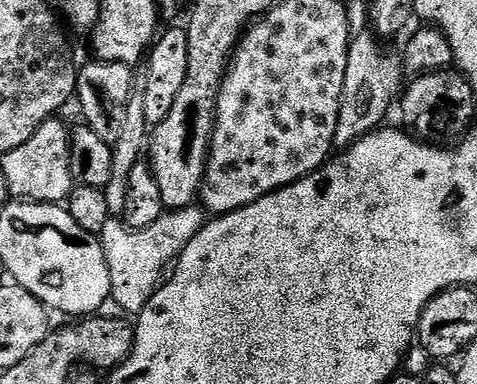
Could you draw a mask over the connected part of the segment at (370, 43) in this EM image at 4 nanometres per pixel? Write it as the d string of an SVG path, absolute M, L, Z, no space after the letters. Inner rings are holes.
M356 33L351 40L349 50L349 68L345 70L345 88L341 96L341 112L337 132L335 133L335 146L348 148L354 145L359 138L373 130L380 129L397 99L405 89L405 71L403 59L398 53L386 54L383 51L384 43L374 33Z

